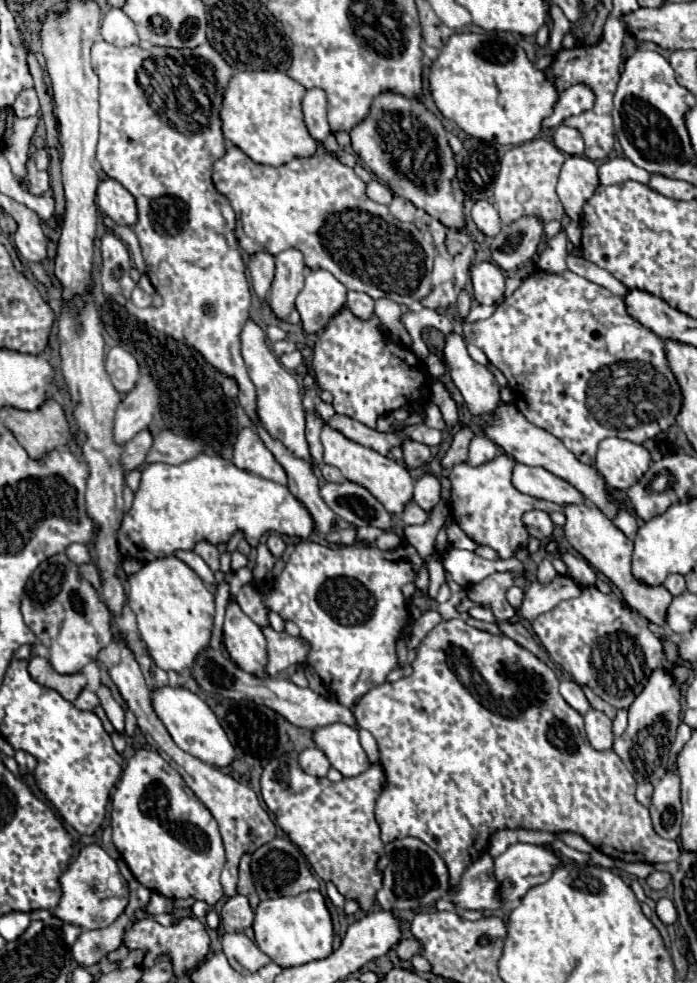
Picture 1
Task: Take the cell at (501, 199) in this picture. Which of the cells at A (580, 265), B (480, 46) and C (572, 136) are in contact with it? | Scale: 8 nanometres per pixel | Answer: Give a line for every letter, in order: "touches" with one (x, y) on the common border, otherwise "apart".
A: apart
B: touches (524, 143)
C: touches (559, 149)

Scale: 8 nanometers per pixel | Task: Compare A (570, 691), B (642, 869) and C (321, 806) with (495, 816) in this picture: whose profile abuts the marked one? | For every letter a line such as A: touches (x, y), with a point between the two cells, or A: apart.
A: touches (566, 700)
B: touches (634, 862)
C: touches (375, 805)

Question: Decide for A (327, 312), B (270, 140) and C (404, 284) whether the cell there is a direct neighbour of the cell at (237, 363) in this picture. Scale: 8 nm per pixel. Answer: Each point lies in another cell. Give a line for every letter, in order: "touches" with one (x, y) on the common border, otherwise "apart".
A: apart
B: touches (219, 109)
C: touches (226, 199)

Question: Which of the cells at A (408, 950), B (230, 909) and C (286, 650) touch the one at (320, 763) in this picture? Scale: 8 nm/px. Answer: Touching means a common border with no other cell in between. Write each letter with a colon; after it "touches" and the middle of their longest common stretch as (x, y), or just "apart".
A: apart
B: apart
C: apart

